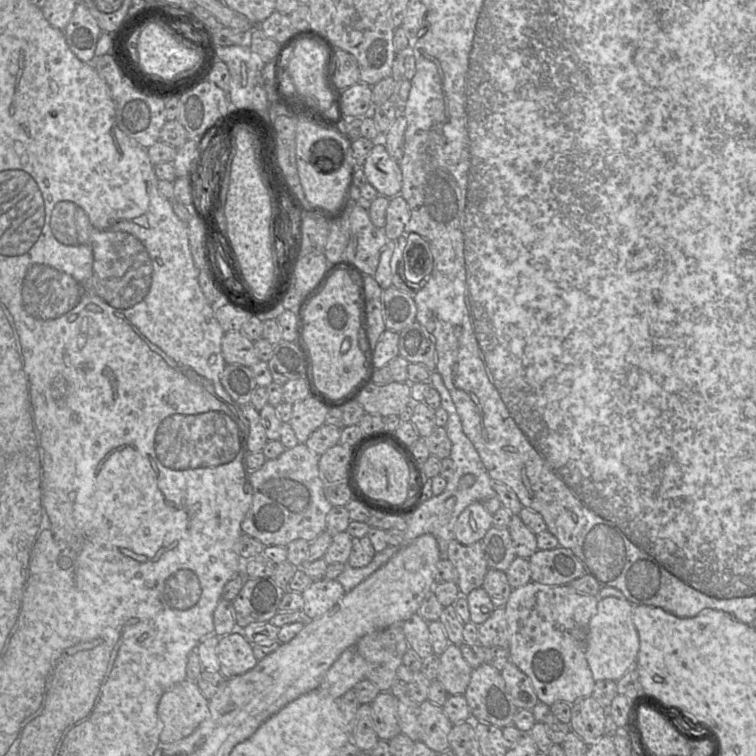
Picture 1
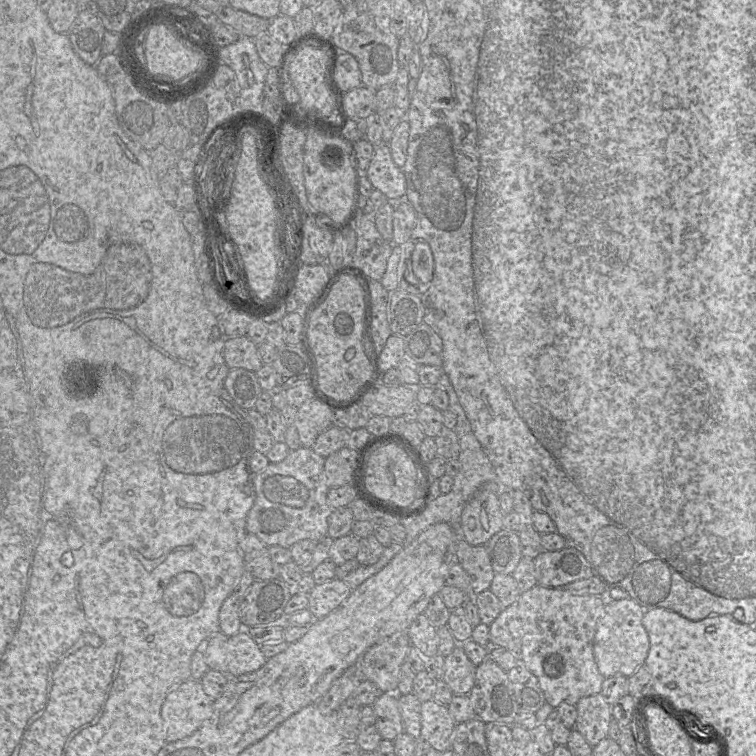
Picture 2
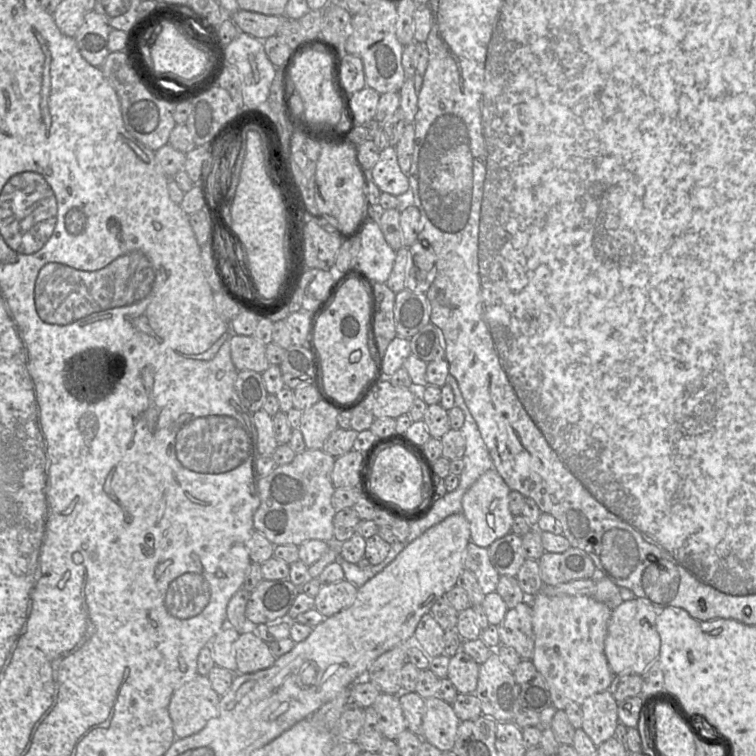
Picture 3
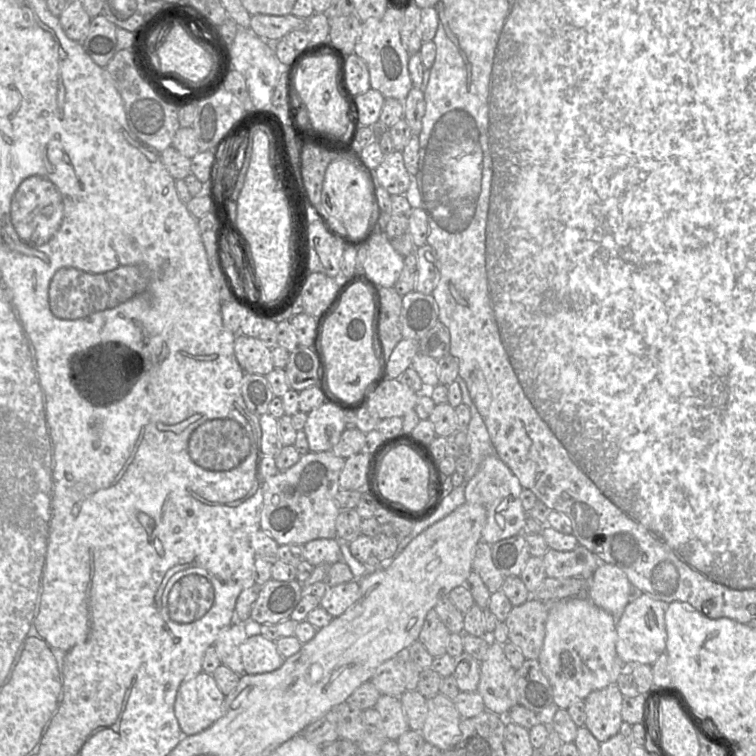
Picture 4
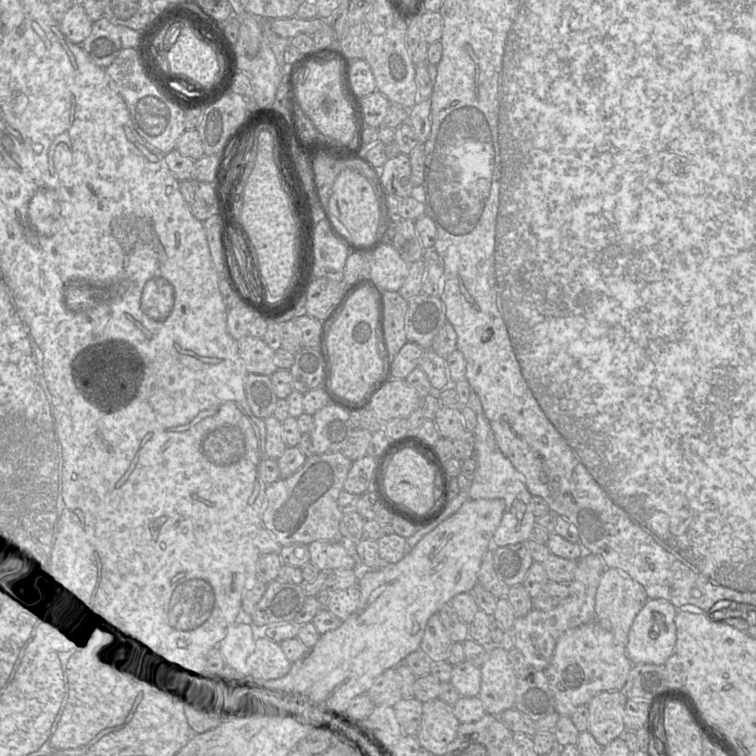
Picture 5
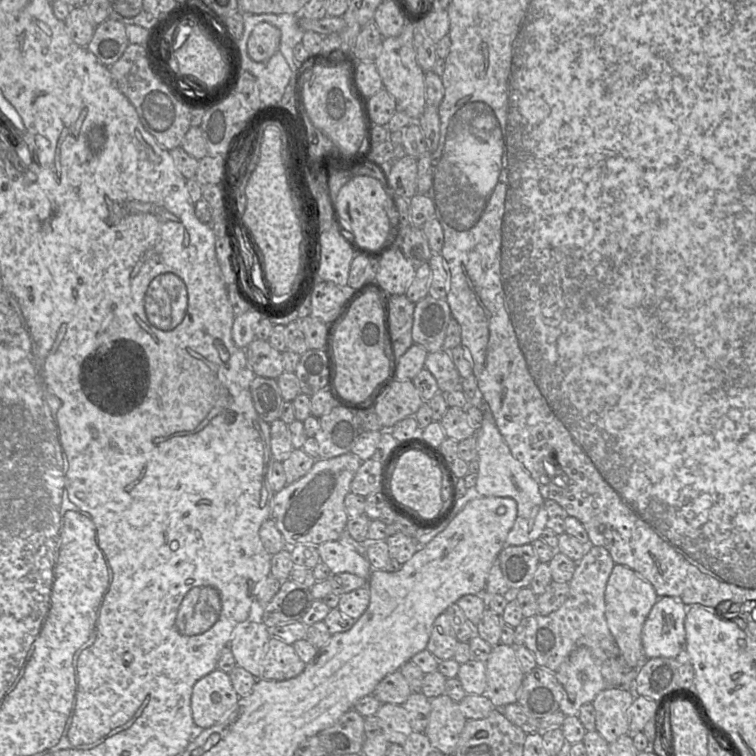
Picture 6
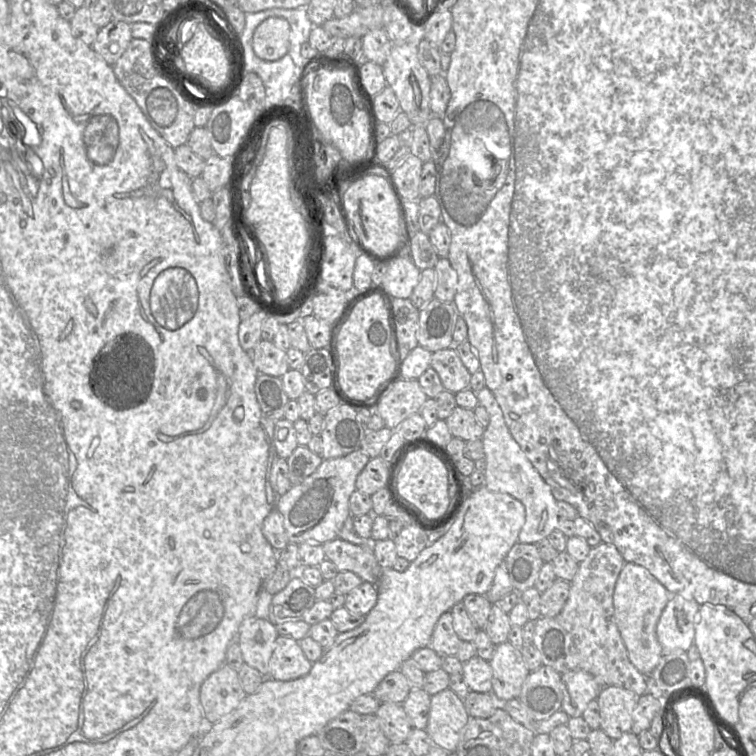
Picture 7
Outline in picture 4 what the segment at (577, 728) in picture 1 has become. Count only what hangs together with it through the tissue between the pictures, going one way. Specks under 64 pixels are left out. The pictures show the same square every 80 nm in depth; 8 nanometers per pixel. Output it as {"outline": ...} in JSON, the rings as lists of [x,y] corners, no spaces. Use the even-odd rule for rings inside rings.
{"outline":[[[617,685],[596,690],[585,700],[585,723],[599,743],[603,743],[619,733],[623,722],[621,716],[624,696]]]}

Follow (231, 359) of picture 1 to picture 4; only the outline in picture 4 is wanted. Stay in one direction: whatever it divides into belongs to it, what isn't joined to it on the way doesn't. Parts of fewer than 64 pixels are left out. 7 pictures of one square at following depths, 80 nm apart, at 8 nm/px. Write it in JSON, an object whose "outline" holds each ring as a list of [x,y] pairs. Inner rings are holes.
{"outline":[[[236,334],[234,353],[244,373],[266,376],[275,368],[271,349],[258,338]]]}

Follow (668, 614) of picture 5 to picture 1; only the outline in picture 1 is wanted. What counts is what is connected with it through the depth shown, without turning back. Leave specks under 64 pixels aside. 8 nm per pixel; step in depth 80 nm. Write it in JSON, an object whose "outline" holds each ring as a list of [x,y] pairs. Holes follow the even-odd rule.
{"outline":[[[600,598],[597,612],[589,622],[586,659],[595,681],[618,681],[634,669],[639,652],[639,637],[632,618],[633,604],[627,599]]]}

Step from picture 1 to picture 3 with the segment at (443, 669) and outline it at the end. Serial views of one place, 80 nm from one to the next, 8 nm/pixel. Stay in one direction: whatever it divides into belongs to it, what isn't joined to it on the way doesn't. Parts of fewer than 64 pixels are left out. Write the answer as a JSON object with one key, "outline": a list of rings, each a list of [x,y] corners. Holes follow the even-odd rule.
{"outline":[[[459,651],[450,657],[447,678],[458,693],[472,694],[477,688],[479,664],[466,652]]]}

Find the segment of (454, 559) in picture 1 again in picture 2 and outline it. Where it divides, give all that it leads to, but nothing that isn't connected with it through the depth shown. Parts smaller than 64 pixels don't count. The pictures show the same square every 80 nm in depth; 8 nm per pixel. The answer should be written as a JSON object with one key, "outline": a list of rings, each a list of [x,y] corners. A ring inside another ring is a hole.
{"outline":[[[464,539],[457,543],[458,563],[468,573],[472,582],[472,591],[478,595],[488,590],[495,571],[485,545],[472,546]]]}

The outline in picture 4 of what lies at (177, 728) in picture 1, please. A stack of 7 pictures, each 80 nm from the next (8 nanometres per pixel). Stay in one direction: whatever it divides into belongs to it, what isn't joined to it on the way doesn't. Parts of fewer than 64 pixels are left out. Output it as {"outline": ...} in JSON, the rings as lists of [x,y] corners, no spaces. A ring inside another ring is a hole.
{"outline":[[[203,671],[183,682],[177,692],[174,712],[183,736],[210,727],[224,713],[225,695],[211,674]]]}

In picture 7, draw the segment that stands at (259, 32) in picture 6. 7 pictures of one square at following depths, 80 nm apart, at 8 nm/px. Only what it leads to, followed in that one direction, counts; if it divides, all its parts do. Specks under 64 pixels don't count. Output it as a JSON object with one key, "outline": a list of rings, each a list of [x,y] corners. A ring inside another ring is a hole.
{"outline":[[[269,17],[254,31],[252,48],[257,57],[277,61],[288,54],[290,44],[289,22],[280,17]]]}

